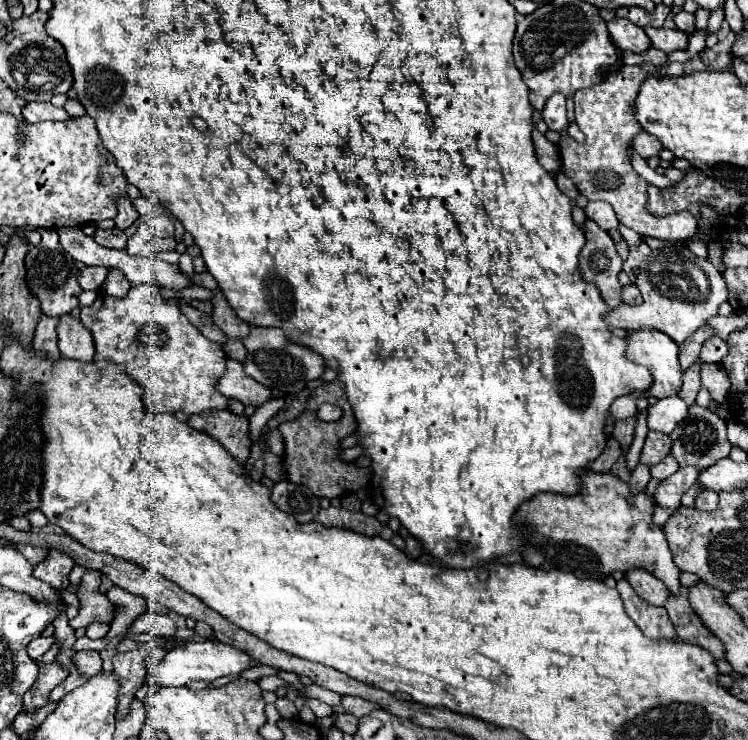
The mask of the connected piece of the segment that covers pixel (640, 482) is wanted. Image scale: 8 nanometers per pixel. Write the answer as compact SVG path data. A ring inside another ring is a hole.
M642 464L636 466L636 470L632 472L632 478L630 478L630 482L628 482L628 488L630 488L632 494L644 492L644 488L646 488L646 484L648 484L648 480L650 480L650 472L648 472L648 470L650 470L648 466L642 466Z

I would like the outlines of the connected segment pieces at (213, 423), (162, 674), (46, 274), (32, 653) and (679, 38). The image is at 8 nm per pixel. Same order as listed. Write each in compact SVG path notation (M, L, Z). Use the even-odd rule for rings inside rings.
M218 410L218 412L194 414L190 416L188 424L216 438L240 464L248 460L252 446L248 432L248 418L236 416L230 410Z
M204 640L204 642L190 642L184 646L172 648L164 660L158 666L150 666L152 678L148 678L150 684L158 686L184 686L190 680L204 680L204 682L214 682L220 676L236 676L242 670L258 664L248 652L238 650L230 644L222 644L218 640Z
M44 230L42 234L42 244L34 246L28 256L26 256L26 268L28 268L28 286L32 290L34 296L40 298L42 304L42 312L46 316L62 316L68 314L70 310L74 310L78 306L78 294L82 292L80 284L78 284L78 268L72 260L72 256L68 256L68 252L64 252L64 248L60 248L58 242L58 234L56 230Z
M40 636L40 638L36 638L36 640L32 640L32 642L28 644L28 656L30 656L32 660L38 660L52 644L54 644L54 638Z
M644 28L648 38L652 40L652 46L658 50L664 50L666 54L676 52L676 50L686 50L688 48L688 34L680 30L666 30L666 28Z

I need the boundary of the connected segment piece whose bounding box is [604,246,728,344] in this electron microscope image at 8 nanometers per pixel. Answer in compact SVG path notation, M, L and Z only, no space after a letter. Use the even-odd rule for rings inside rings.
M664 246L656 250L654 258L648 260L640 268L636 276L636 286L642 292L642 306L626 306L622 304L616 310L604 314L604 322L616 328L656 328L668 334L676 344L682 344L690 338L700 326L706 324L708 318L718 314L718 306L728 300L728 290L722 278L710 260L698 258L688 248L682 246Z

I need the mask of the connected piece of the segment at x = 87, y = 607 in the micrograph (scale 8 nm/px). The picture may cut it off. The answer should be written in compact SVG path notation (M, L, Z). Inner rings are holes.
M86 570L86 574L82 576L82 584L80 584L80 612L76 618L70 620L70 626L76 628L86 628L92 622L104 622L110 624L114 618L114 608L112 602L104 596L98 594L98 586L100 586L100 572L96 570Z

